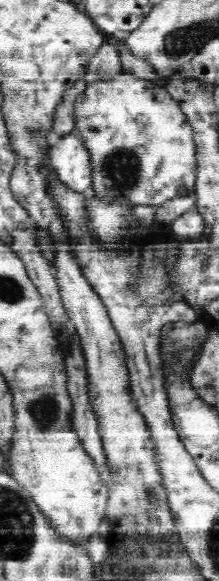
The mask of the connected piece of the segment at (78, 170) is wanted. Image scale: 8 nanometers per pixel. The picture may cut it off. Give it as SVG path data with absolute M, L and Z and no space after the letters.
M75 132L62 136L49 148L48 156L52 167L61 181L77 192L87 192L92 186L92 168L89 153L81 145L81 139Z

